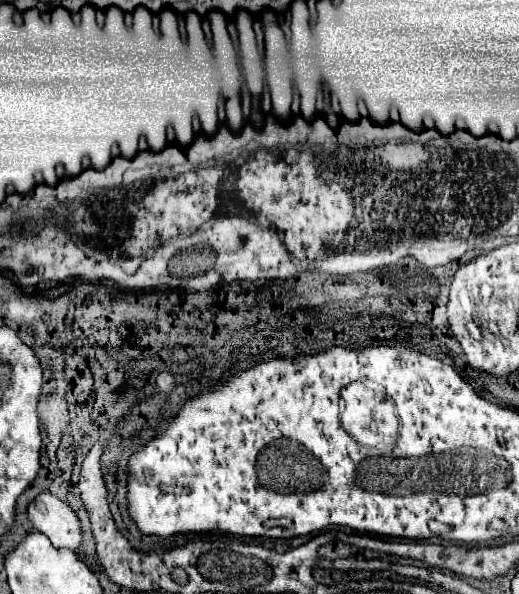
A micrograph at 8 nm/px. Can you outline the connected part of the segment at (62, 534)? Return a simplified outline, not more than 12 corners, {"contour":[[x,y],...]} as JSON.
{"contour":[[50,492],[28,518],[56,550],[80,550],[76,512]]}

